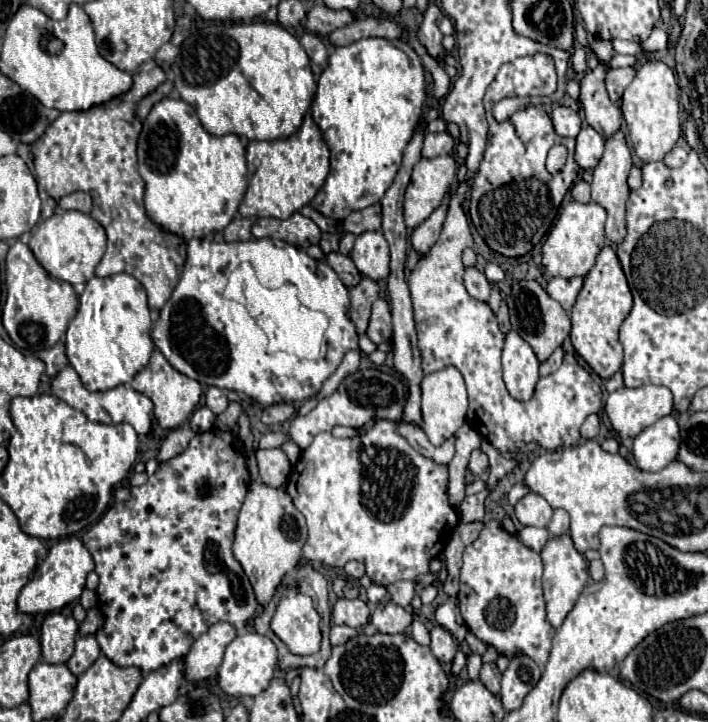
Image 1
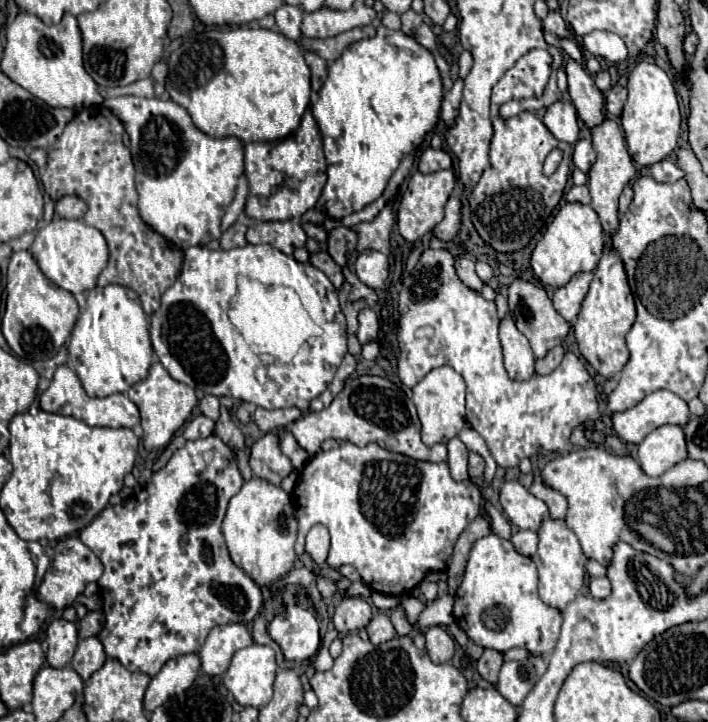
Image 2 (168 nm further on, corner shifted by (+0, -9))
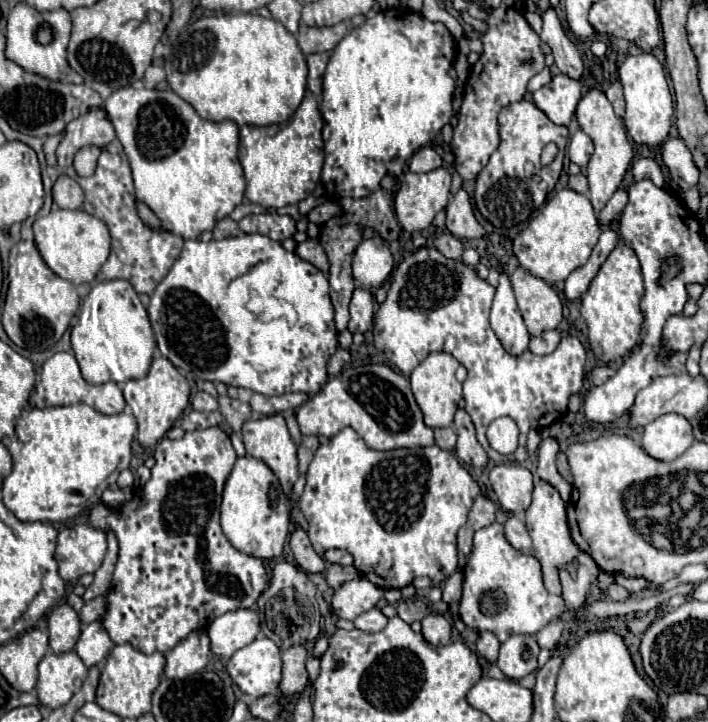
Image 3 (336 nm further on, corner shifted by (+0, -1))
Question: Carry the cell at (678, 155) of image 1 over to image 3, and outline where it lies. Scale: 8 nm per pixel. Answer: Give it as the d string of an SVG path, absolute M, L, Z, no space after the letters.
M639 158L639 160L635 160L633 166L631 166L631 174L633 174L635 182L643 180L643 178L649 178L659 188L663 188L665 182L667 182L665 176L663 176L663 172L661 172L661 166L655 160L651 160L651 158Z

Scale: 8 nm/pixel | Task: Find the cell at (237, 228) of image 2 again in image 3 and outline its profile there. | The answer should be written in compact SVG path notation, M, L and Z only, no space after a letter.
M231 218L219 220L213 228L213 238L215 240L223 240L223 238L229 238L229 236L237 236L237 234L239 234L239 226Z

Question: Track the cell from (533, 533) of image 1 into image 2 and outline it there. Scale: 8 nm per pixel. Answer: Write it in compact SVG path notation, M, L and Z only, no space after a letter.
M519 530L517 534L511 536L511 542L519 554L533 556L537 552L539 536L537 536L537 532L531 532L531 530Z

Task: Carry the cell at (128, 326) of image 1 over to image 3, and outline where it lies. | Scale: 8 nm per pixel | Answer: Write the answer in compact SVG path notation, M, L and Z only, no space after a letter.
M109 280L93 286L89 296L83 300L77 324L71 330L71 344L81 374L89 384L121 384L133 378L143 378L149 372L155 334L147 310L127 280Z

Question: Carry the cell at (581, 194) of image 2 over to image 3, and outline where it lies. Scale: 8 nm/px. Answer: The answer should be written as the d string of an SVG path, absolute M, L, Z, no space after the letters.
M577 174L577 176L569 176L569 188L571 188L571 190L575 190L575 192L579 192L579 194L585 194L585 192L589 190L585 174Z

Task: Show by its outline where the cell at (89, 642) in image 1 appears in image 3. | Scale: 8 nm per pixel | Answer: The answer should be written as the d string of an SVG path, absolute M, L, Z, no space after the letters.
M97 620L95 624L83 626L83 632L81 632L81 638L79 638L77 646L75 646L75 652L79 654L83 664L87 664L87 668L91 668L91 666L103 664L113 646L115 644L111 642L107 630Z

